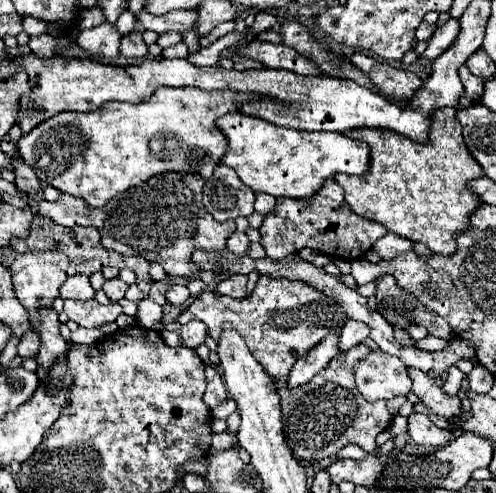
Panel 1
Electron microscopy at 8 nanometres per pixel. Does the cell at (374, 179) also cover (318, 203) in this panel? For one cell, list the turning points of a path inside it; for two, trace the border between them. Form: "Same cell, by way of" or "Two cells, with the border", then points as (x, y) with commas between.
Two cells, with the border (335, 178), (342, 186), (342, 189), (344, 189), (346, 203), (358, 215), (381, 223), (389, 232)

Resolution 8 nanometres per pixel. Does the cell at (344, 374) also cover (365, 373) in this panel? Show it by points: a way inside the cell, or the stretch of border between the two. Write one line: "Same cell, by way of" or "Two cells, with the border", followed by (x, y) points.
Two cells, with the border (373, 347), (373, 351), (365, 354), (365, 357), (356, 363), (354, 369), (356, 387), (364, 396), (364, 399), (369, 401)

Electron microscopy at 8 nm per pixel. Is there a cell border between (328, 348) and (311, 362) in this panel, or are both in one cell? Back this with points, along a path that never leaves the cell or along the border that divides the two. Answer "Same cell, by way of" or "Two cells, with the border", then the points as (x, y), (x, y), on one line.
Same cell, by way of (316, 353)

